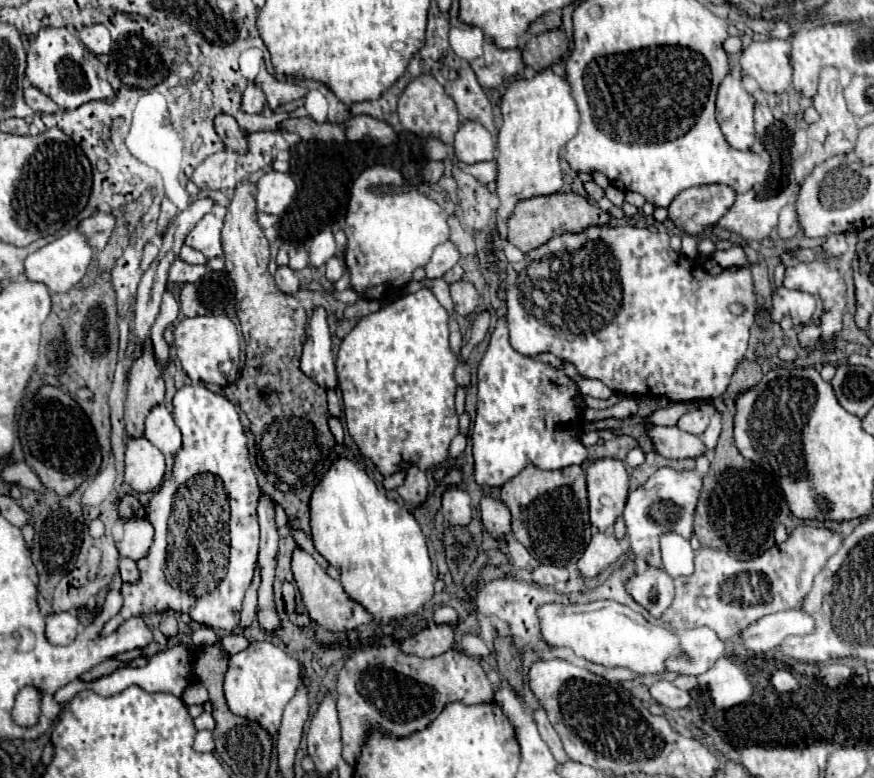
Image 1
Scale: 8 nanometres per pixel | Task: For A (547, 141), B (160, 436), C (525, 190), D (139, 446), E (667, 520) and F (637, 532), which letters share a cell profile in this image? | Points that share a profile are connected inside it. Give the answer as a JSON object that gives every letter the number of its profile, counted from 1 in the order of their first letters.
{"A":1,"B":2,"C":1,"D":3,"E":4,"F":4}

